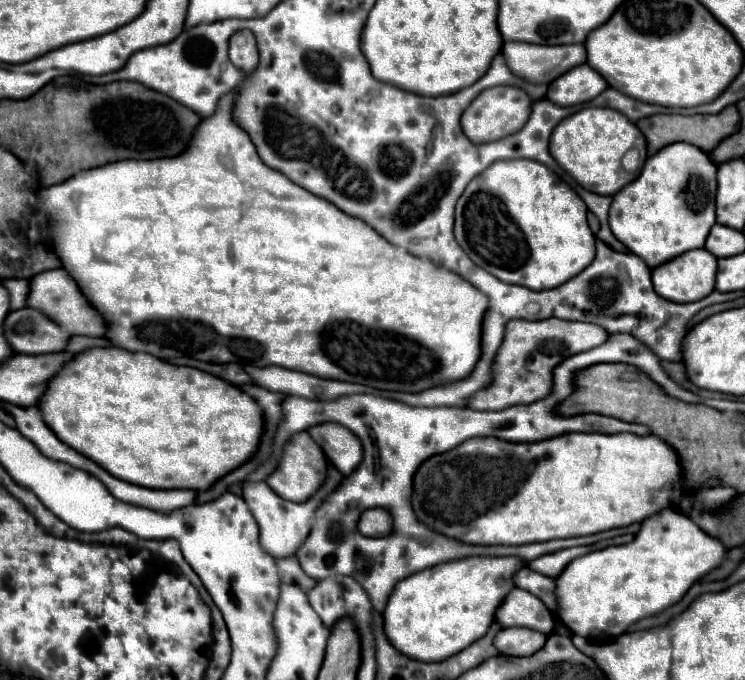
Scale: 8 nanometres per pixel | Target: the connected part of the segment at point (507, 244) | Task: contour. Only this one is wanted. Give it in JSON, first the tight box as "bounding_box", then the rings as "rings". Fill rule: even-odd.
{"bounding_box":[454,159,596,289],"rings":[[[532,159],[496,161],[484,173],[474,177],[456,205],[454,235],[464,253],[482,269],[502,279],[530,289],[552,289],[584,271],[596,255],[596,237],[586,221],[586,203],[546,165]]]}

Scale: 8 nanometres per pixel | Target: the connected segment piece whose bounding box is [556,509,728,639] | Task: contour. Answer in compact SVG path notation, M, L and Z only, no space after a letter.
M664 509L642 523L632 543L574 559L556 579L556 613L576 635L586 639L618 637L632 623L678 603L698 579L722 565L726 553L724 543L704 533L692 519Z

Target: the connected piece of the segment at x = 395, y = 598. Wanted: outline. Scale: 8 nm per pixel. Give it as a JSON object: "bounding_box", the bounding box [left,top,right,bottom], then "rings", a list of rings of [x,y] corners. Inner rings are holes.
{"bounding_box":[384,557,526,661],"rings":[[[464,557],[402,579],[388,599],[384,629],[390,643],[420,661],[444,661],[448,655],[486,635],[496,609],[514,589],[514,573],[526,567],[520,557]]]}

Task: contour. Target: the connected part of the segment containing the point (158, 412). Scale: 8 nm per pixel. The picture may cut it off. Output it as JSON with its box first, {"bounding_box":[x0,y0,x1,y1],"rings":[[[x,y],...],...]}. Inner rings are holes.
{"bounding_box":[38,347,264,489],"rings":[[[94,347],[88,349],[80,355],[76,355],[68,365],[64,365],[64,369],[50,381],[46,393],[42,395],[40,403],[38,403],[44,421],[52,427],[52,431],[64,441],[68,443],[72,449],[76,449],[82,455],[88,455],[88,459],[94,459],[100,467],[104,467],[108,473],[112,473],[118,479],[130,481],[134,485],[142,485],[148,489],[210,489],[218,479],[222,479],[226,473],[238,469],[240,465],[244,465],[260,447],[260,439],[262,439],[262,427],[264,427],[264,411],[262,407],[256,403],[256,399],[252,399],[248,393],[244,393],[240,387],[210,375],[206,371],[194,369],[194,367],[180,367],[180,365],[172,365],[166,363],[154,355],[148,353],[128,353],[120,347]]]}

